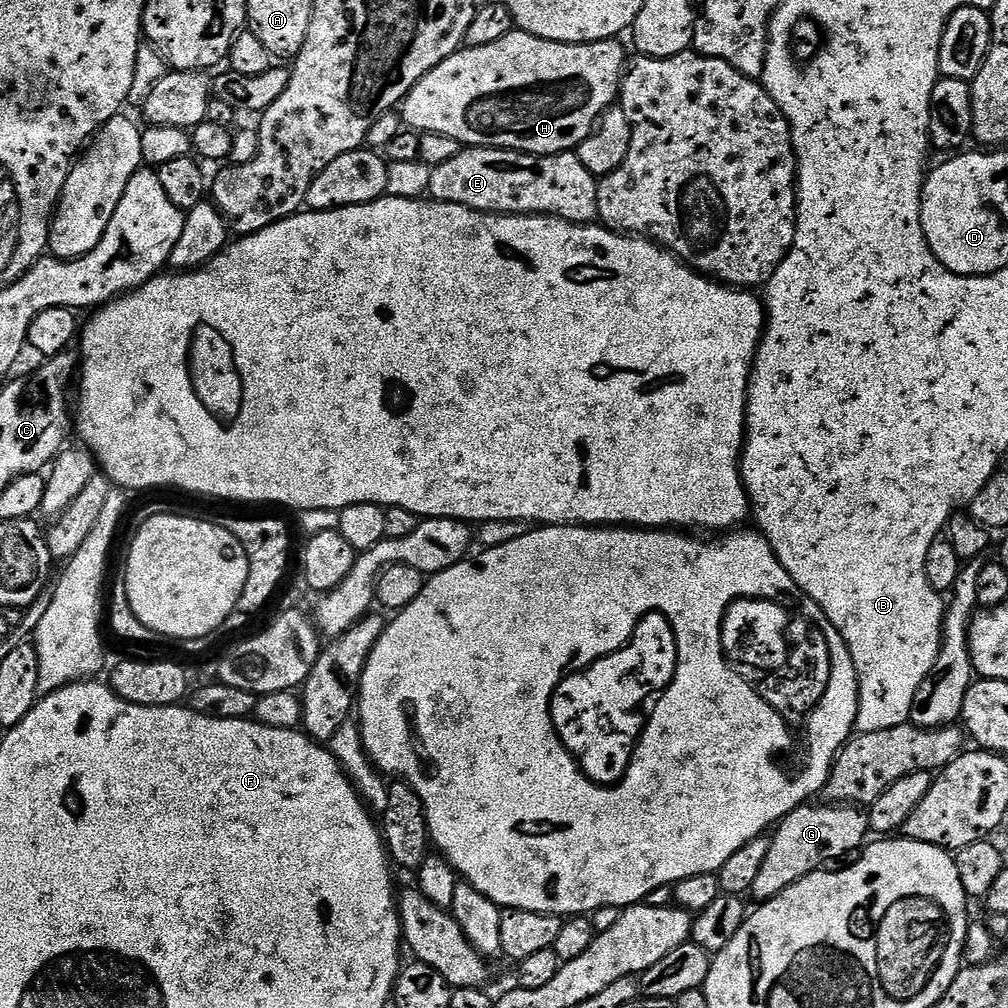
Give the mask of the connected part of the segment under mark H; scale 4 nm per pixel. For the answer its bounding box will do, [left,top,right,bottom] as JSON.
[402,30,626,156]

